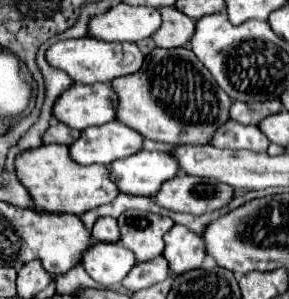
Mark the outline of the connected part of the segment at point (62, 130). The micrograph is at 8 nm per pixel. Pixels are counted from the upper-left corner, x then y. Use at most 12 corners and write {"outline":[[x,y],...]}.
{"outline":[[60,122],[50,124],[44,132],[44,144],[70,146],[78,136]]}

